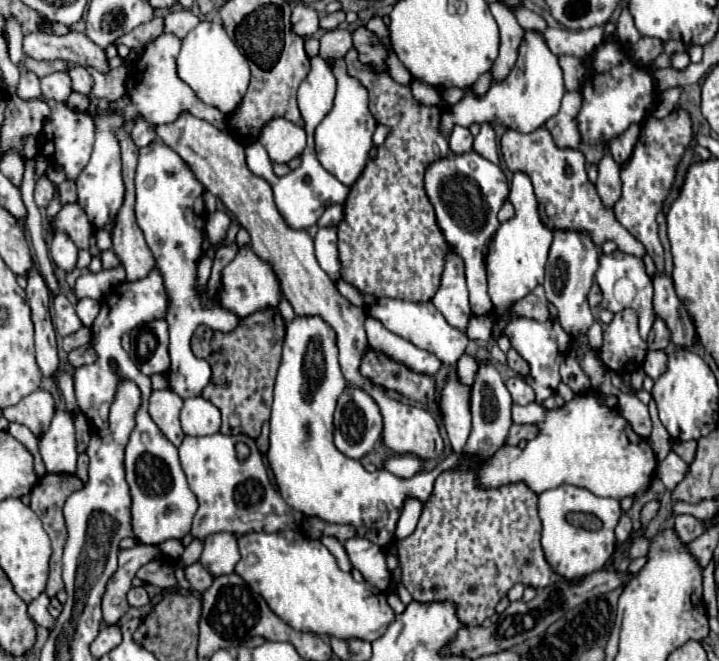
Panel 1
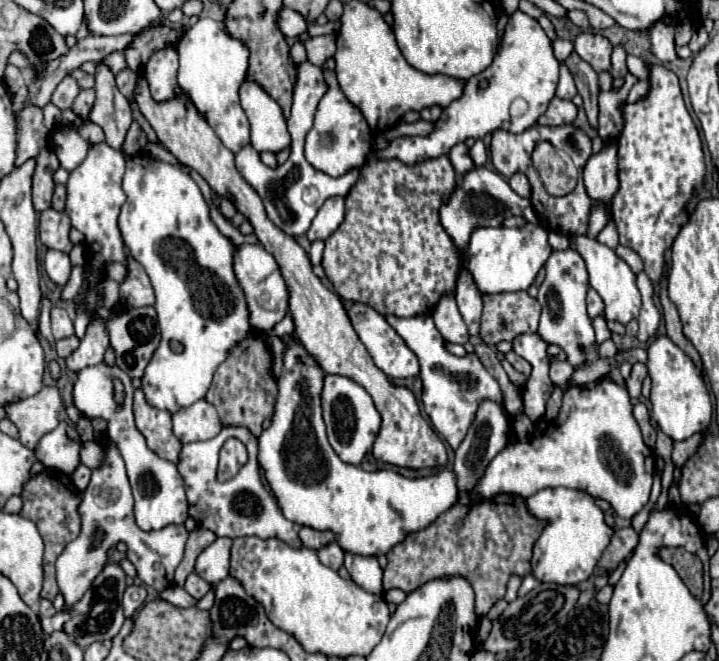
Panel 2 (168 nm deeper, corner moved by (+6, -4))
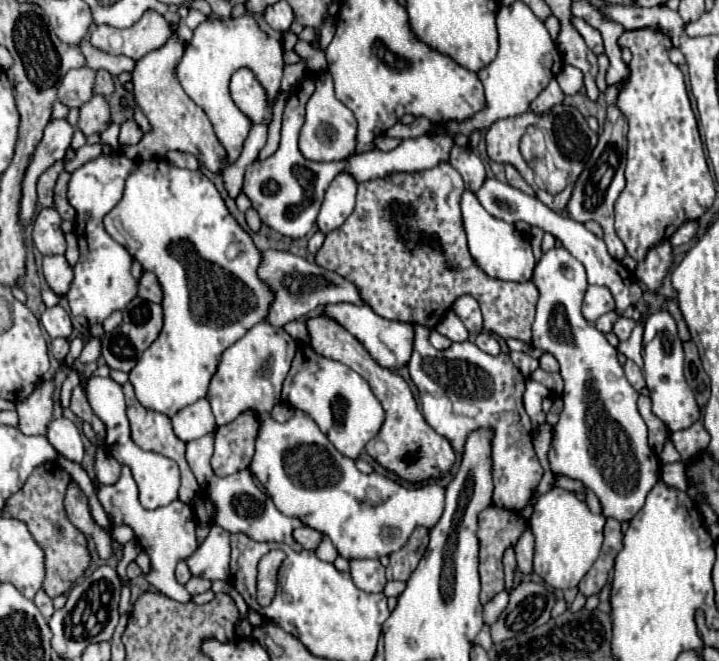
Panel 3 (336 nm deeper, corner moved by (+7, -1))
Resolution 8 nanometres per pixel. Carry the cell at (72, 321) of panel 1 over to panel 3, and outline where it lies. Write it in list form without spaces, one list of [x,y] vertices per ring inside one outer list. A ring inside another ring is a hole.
[[[62,306],[46,308],[40,316],[40,324],[48,332],[50,338],[68,338],[72,334],[72,322],[70,316]]]

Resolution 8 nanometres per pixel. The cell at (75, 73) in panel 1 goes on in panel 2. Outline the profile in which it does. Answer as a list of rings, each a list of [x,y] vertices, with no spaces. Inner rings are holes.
[[[81,89],[73,101],[73,111],[79,117],[85,117],[89,113],[89,109],[93,107],[93,101],[95,101],[95,91],[93,89]]]

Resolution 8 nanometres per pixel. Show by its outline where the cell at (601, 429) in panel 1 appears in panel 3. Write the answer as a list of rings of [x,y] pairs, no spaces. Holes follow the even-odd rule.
[[[564,246],[550,248],[548,252],[542,252],[540,260],[536,262],[532,282],[540,290],[540,300],[536,304],[536,320],[532,324],[532,346],[552,354],[558,360],[560,376],[564,380],[564,410],[560,414],[558,424],[554,426],[552,446],[548,452],[550,468],[554,474],[564,474],[568,478],[580,480],[586,488],[590,488],[598,496],[602,504],[602,514],[606,518],[616,518],[618,522],[632,520],[644,506],[646,494],[660,480],[660,466],[652,462],[654,452],[648,446],[648,430],[636,408],[638,392],[626,380],[624,370],[616,358],[616,348],[610,346],[606,336],[596,330],[592,322],[584,320],[580,312],[582,298],[588,288],[586,270],[582,262],[578,262]]]

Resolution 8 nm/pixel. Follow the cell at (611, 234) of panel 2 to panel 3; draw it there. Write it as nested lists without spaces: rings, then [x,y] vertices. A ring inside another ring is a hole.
[[[614,84],[606,90],[606,100],[608,100],[608,118],[604,124],[604,134],[598,140],[598,146],[594,148],[590,160],[586,162],[584,172],[578,176],[572,196],[568,200],[568,214],[572,220],[576,222],[588,222],[588,220],[596,220],[602,228],[604,228],[604,242],[608,246],[608,252],[612,258],[622,260],[626,256],[626,248],[622,244],[622,240],[616,236],[614,232],[614,202],[620,196],[620,192],[624,190],[624,154],[626,154],[626,132],[628,132],[628,122],[624,118],[624,114],[616,108],[616,96],[618,96],[620,84]]]

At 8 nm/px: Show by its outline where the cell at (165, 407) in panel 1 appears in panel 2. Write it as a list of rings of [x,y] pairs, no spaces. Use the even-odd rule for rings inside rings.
[[[141,389],[135,391],[133,411],[135,411],[137,429],[145,435],[149,449],[153,449],[163,459],[177,463],[179,451],[181,451],[181,441],[173,435],[171,413],[149,405]]]

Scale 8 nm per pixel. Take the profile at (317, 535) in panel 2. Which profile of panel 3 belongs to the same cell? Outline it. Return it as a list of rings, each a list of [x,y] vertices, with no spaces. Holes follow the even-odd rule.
[[[310,526],[296,528],[292,536],[294,536],[294,540],[296,540],[298,544],[302,544],[306,550],[316,550],[316,546],[318,546],[320,540],[322,540],[322,534],[320,534],[318,530],[310,528]]]

